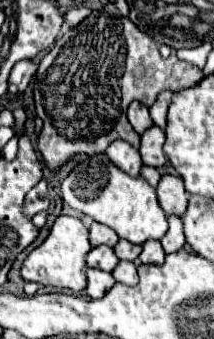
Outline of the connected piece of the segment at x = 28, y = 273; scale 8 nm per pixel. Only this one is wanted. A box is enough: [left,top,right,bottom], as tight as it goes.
[21,217,91,293]

